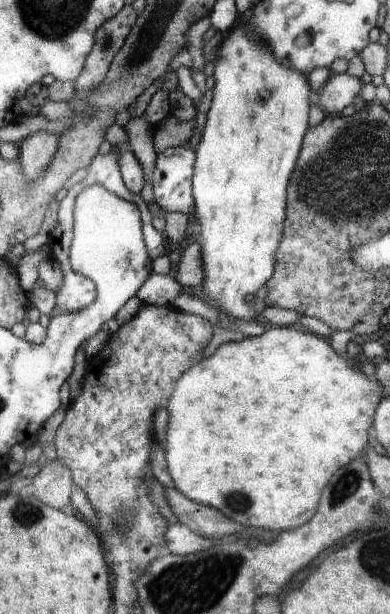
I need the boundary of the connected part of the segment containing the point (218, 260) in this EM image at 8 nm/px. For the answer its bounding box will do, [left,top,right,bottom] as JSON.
[190,25,312,322]

